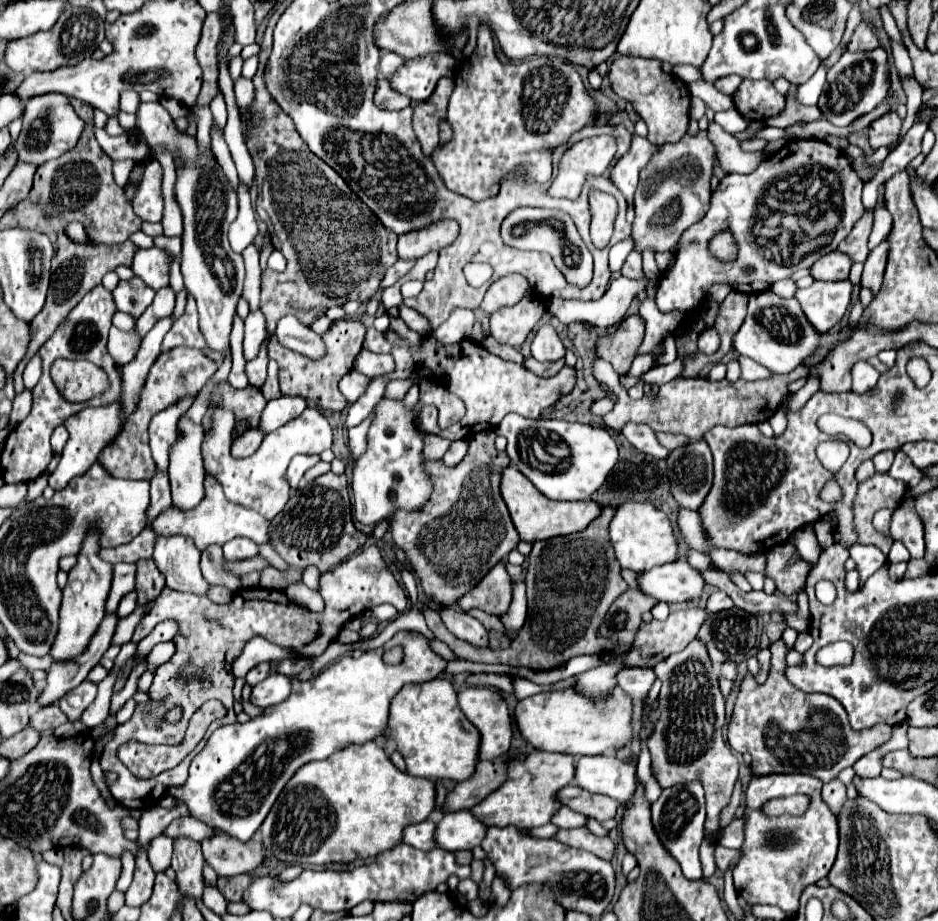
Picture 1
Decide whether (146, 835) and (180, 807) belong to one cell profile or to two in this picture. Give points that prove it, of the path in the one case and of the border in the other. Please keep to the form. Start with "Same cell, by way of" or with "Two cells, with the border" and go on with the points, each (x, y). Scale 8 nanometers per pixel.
Same cell, by way of (157, 824)

